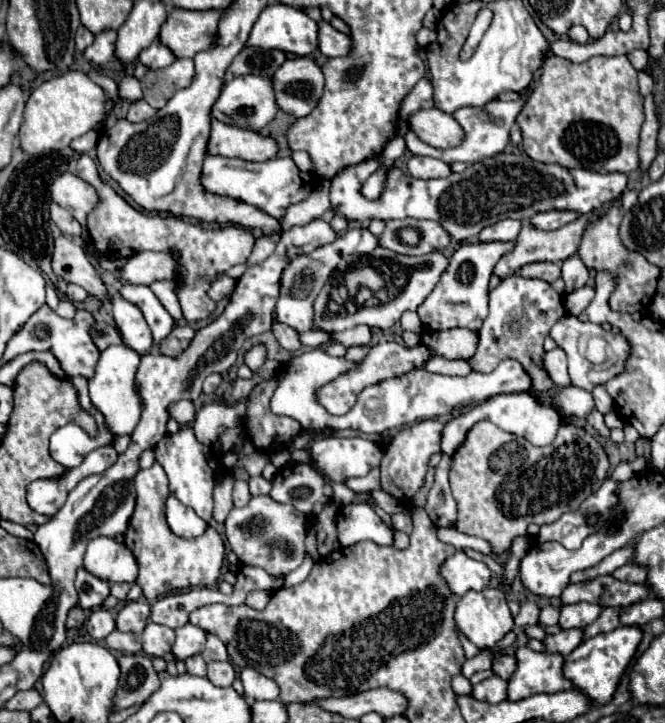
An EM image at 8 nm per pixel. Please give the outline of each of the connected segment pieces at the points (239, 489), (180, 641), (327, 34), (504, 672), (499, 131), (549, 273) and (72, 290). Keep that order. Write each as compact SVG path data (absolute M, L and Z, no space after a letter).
M237 478L235 484L233 484L233 502L235 502L235 506L247 506L249 500L251 500L251 492L247 488L247 482Z
M185 624L175 630L177 640L173 644L173 654L177 660L187 660L189 656L195 656L203 652L205 646L205 630L193 624Z
M319 22L319 50L327 58L347 56L353 50L353 40L347 34L337 32L329 22Z
M501 654L493 662L493 672L503 680L509 680L513 676L515 668L517 668L517 658L509 656L509 654Z
M531 88L523 90L519 94L517 100L511 100L511 102L503 102L503 100L491 100L487 102L485 106L463 106L463 108L457 108L455 110L455 120L459 124L463 124L463 140L459 146L455 148L445 148L445 150L439 150L439 148L433 148L428 144L422 142L414 132L408 130L407 136L405 136L405 142L407 142L407 148L411 154L417 154L417 156L431 156L431 158L439 158L447 164L453 164L453 162L465 162L465 164L471 164L471 162L479 162L479 160L485 160L485 158L491 158L495 154L501 154L505 150L505 146L509 144L509 130L511 126L515 124L515 118L517 114L521 112L525 100L529 98L531 94Z
M533 262L533 264L525 264L519 270L519 276L539 278L553 284L557 278L561 278L561 266L557 262Z
M69 284L65 294L67 294L67 298L69 298L73 304L83 304L83 302L87 300L87 292L85 292L81 286L77 286L77 284Z

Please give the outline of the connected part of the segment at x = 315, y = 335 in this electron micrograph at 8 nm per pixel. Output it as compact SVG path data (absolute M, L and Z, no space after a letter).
M309 330L301 334L301 342L305 348L321 348L327 342L331 342L331 334L323 332L323 330Z

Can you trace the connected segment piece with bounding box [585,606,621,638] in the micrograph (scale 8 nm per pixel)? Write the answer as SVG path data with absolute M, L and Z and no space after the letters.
M607 606L607 608L603 608L601 616L599 616L591 626L585 628L585 638L591 638L591 636L601 634L601 632L611 632L611 630L615 630L617 626L621 626L619 610L621 610L619 606Z

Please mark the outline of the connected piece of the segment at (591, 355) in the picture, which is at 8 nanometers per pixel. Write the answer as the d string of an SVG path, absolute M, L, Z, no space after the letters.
M565 314L563 318L559 318L549 334L557 342L557 346L563 348L567 354L571 386L591 392L593 386L605 384L619 372L623 372L623 362L627 360L629 344L621 334L605 332L599 324L581 322L577 316L571 316L571 314Z

